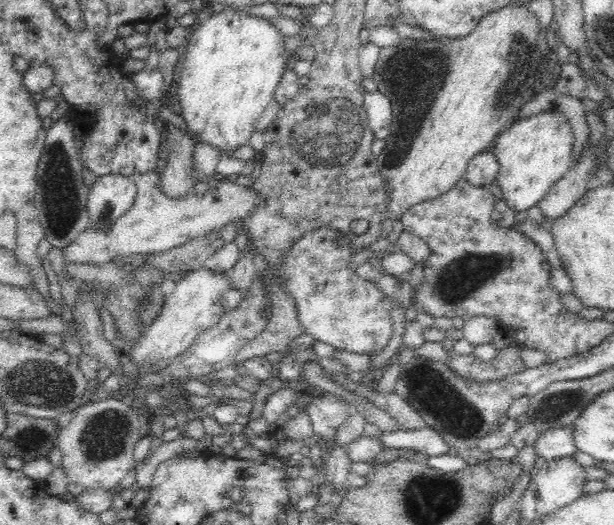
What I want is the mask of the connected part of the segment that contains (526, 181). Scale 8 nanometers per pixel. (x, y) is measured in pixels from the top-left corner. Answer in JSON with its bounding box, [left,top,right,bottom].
[491,108,575,212]

